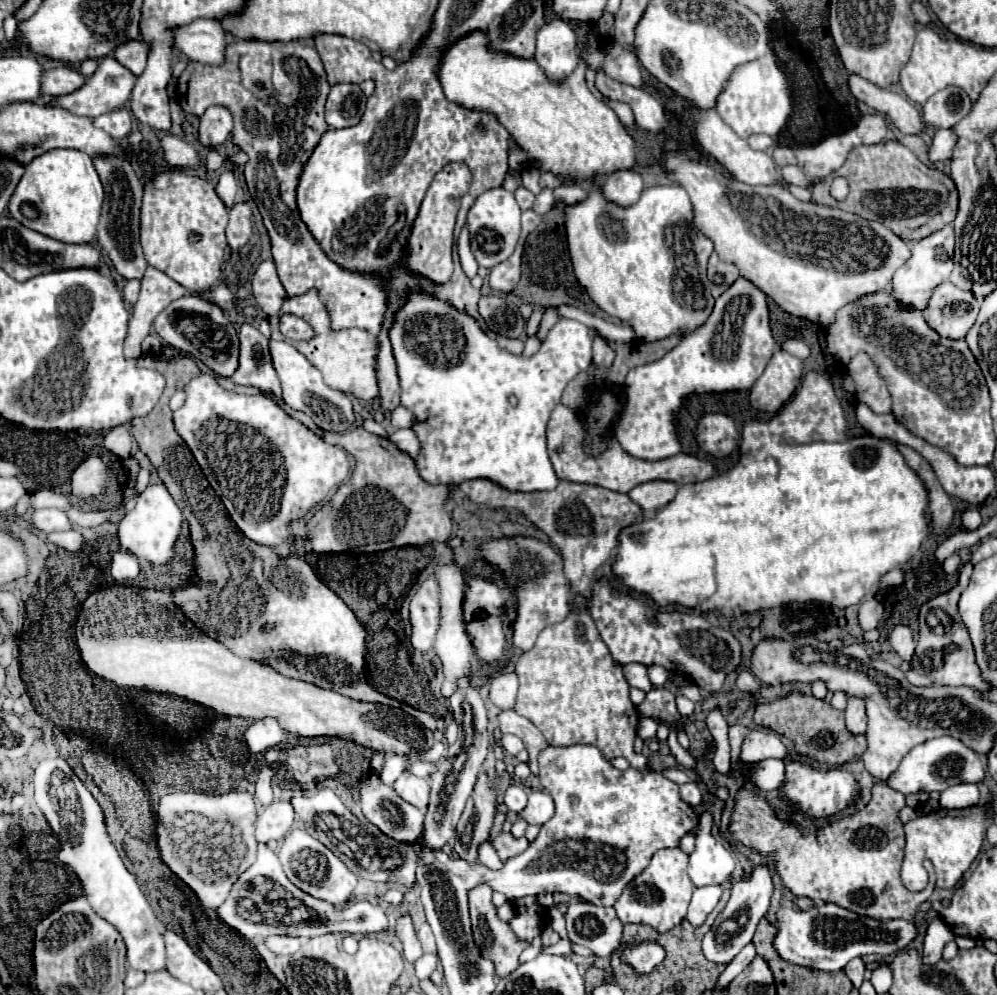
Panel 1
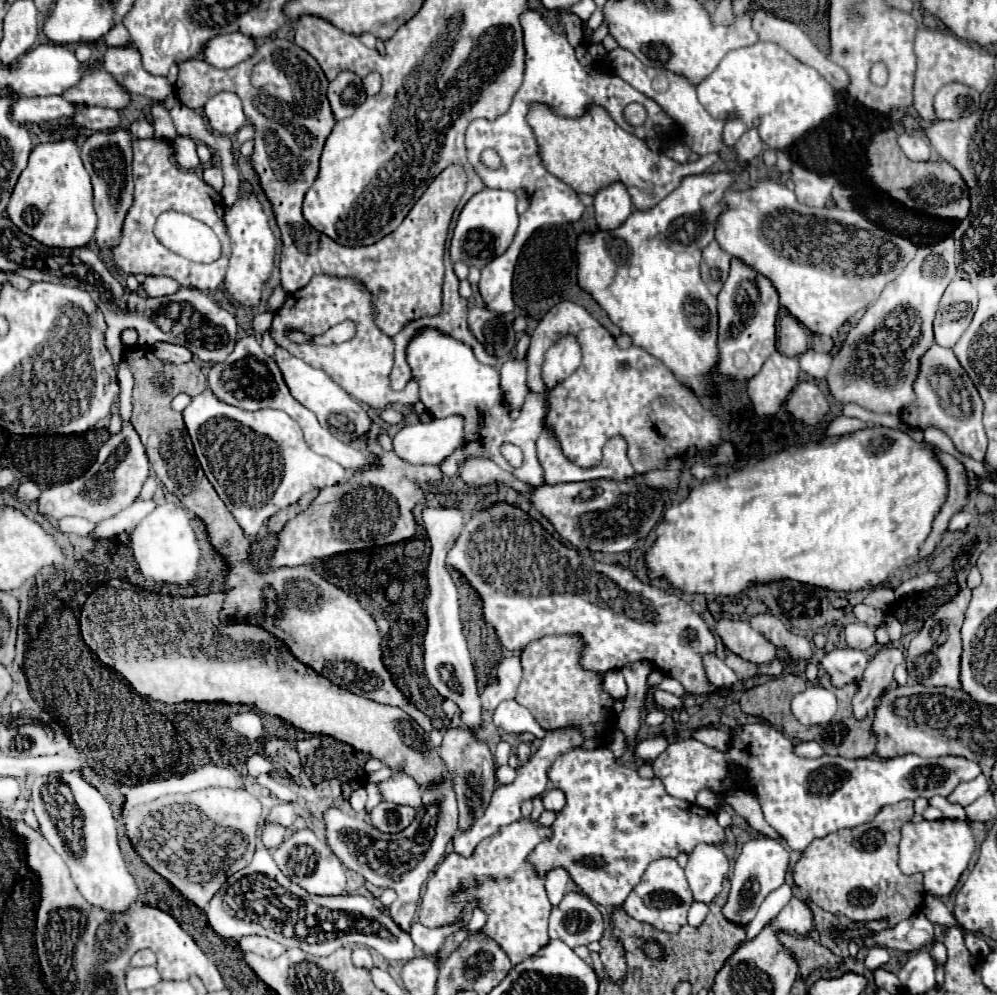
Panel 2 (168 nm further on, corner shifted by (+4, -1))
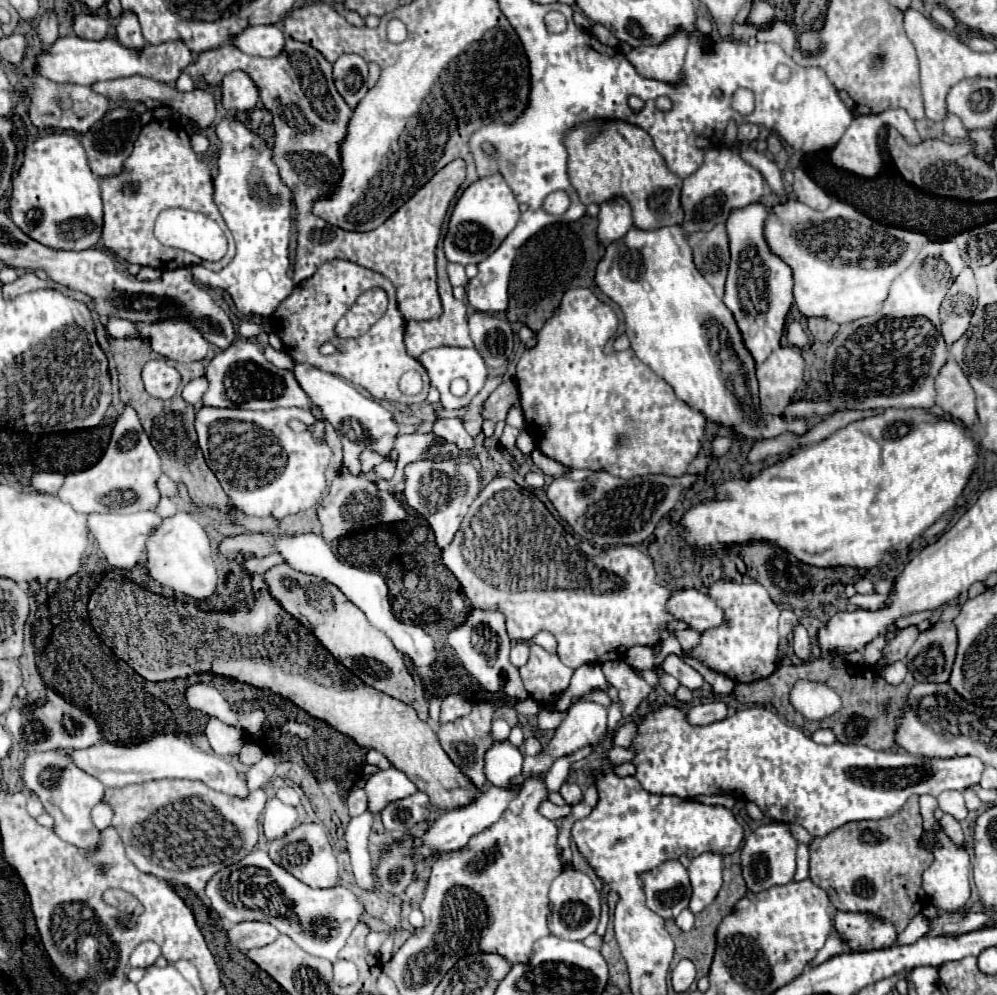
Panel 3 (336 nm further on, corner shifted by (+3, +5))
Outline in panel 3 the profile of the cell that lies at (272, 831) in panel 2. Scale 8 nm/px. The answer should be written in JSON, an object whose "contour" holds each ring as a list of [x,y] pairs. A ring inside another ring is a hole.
{"contour":[[[270,798],[264,808],[264,834],[268,840],[282,838],[298,824],[298,812],[292,806],[282,804],[278,798]]]}

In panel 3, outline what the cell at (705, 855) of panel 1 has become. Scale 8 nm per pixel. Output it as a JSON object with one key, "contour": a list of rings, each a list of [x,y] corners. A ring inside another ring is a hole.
{"contour":[[[710,852],[700,854],[692,858],[688,872],[690,872],[690,882],[692,882],[690,910],[698,914],[716,898],[722,886],[722,858]]]}

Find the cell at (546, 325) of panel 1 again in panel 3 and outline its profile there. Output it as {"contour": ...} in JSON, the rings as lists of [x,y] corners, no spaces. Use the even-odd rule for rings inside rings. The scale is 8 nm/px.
{"contour":[[[568,290],[556,314],[538,332],[538,344],[518,360],[518,392],[526,418],[526,430],[538,450],[568,468],[606,470],[620,478],[644,474],[684,476],[688,464],[698,456],[704,440],[706,418],[680,402],[674,390],[640,362],[632,350],[604,354],[606,342],[618,330],[618,316],[612,306],[600,302],[592,290]]]}

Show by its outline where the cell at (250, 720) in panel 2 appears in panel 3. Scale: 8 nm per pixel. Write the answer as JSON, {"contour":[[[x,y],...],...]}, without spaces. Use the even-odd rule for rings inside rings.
{"contour":[[[196,682],[186,686],[184,690],[186,702],[190,704],[190,708],[194,710],[202,710],[208,716],[216,716],[218,720],[222,720],[228,726],[236,726],[236,712],[234,706],[228,704],[224,700],[224,696],[212,686],[212,684],[204,684],[204,682]]]}

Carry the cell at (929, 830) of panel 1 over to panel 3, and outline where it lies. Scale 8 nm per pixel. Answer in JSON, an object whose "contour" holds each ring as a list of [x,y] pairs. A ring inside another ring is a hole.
{"contour":[[[938,832],[938,838],[942,842],[942,848],[932,850],[934,854],[934,862],[926,868],[924,872],[924,890],[930,896],[932,904],[938,910],[944,912],[954,912],[958,908],[964,908],[968,898],[970,898],[970,880],[968,880],[968,872],[970,872],[970,856],[964,848],[956,846],[944,832]]]}

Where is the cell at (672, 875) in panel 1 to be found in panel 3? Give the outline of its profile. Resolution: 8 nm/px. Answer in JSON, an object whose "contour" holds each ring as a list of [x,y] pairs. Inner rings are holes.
{"contour":[[[670,860],[644,874],[646,906],[662,918],[676,918],[690,902],[690,880],[688,870],[678,862]]]}

